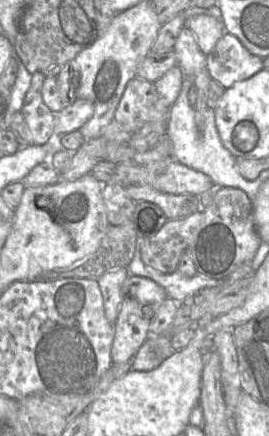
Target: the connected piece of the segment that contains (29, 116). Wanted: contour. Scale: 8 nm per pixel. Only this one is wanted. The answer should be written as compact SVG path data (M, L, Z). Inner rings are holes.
M29 89L21 113L28 127L30 145L50 144L55 138L55 113L43 102L40 91Z

